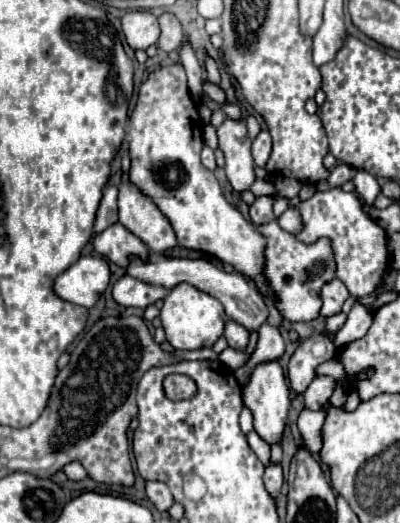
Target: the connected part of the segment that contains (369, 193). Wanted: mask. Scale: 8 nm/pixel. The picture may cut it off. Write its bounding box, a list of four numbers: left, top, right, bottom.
[354,171,380,205]

